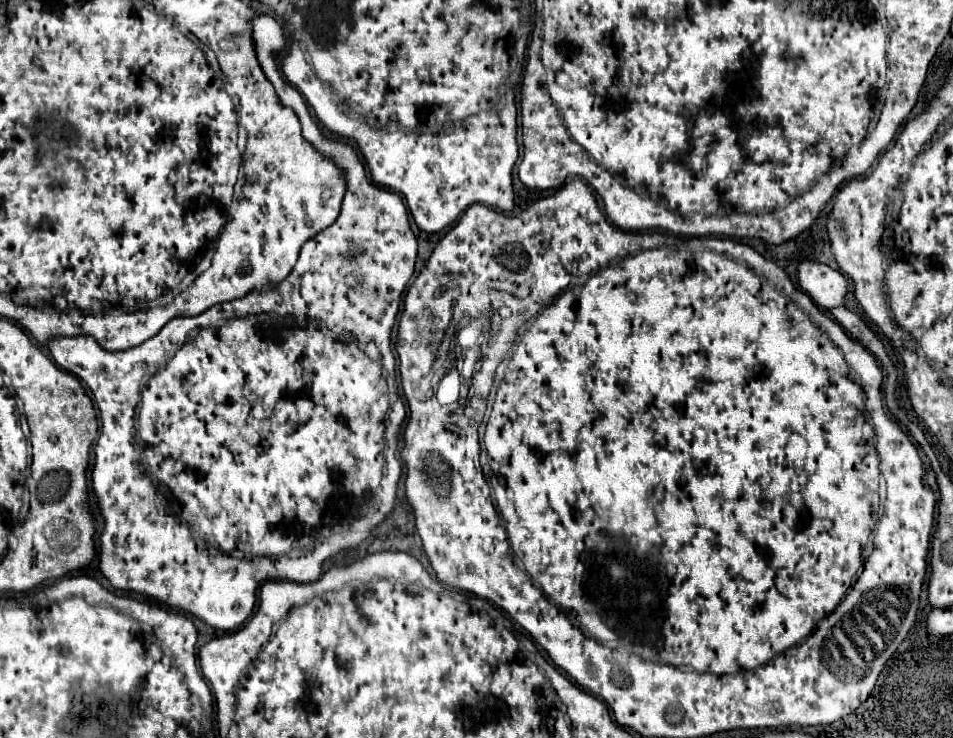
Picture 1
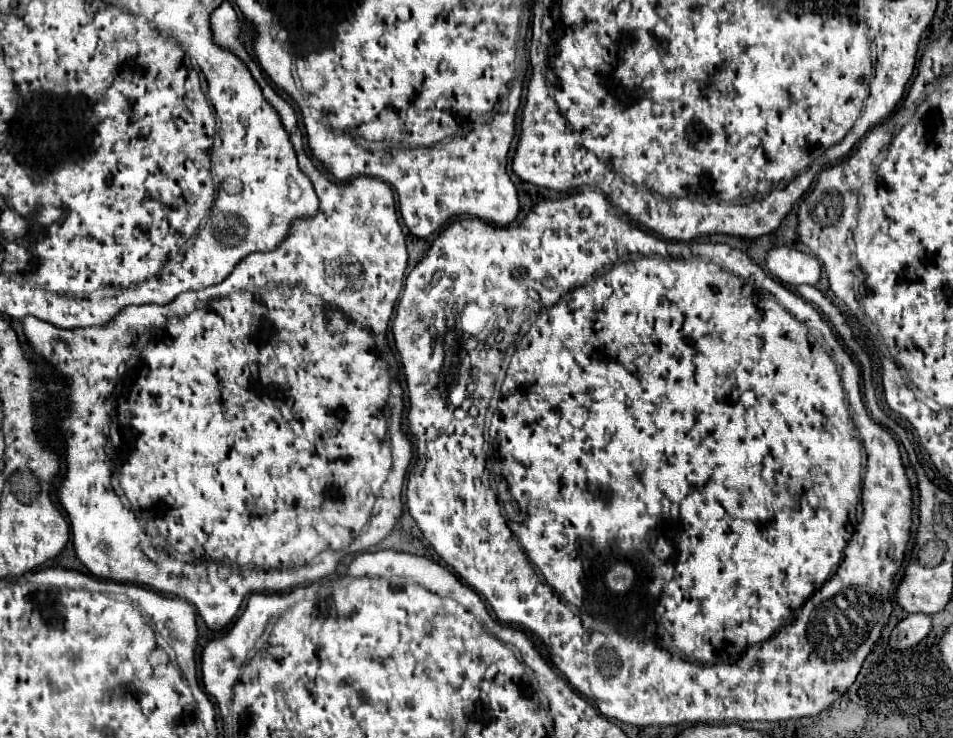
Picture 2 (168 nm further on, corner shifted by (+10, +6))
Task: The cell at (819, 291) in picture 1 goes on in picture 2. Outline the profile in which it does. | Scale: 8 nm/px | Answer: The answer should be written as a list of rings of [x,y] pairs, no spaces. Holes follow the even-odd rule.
[[[787,246],[769,250],[767,268],[773,276],[791,286],[801,286],[801,284],[815,286],[821,278],[821,266],[813,256]]]

